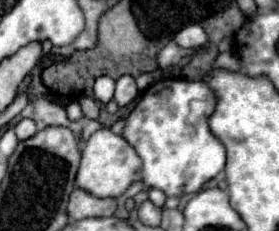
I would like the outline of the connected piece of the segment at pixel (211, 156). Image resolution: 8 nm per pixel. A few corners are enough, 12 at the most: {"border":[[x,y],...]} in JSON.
{"border":[[204,81],[152,83],[122,137],[166,197],[224,169]]}

